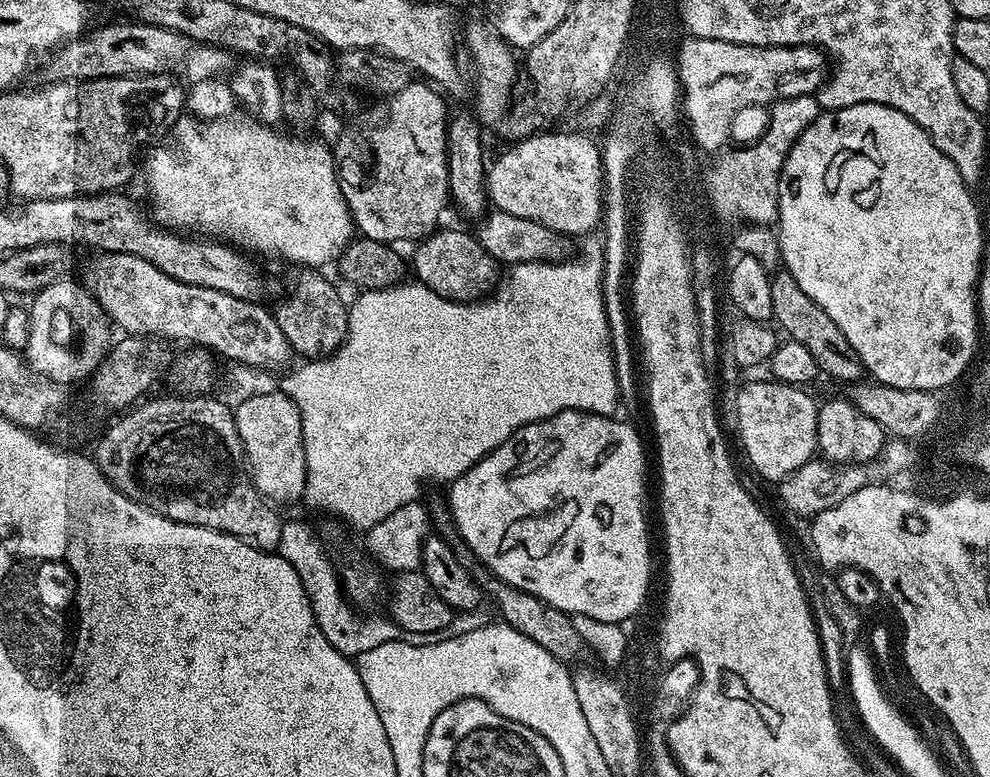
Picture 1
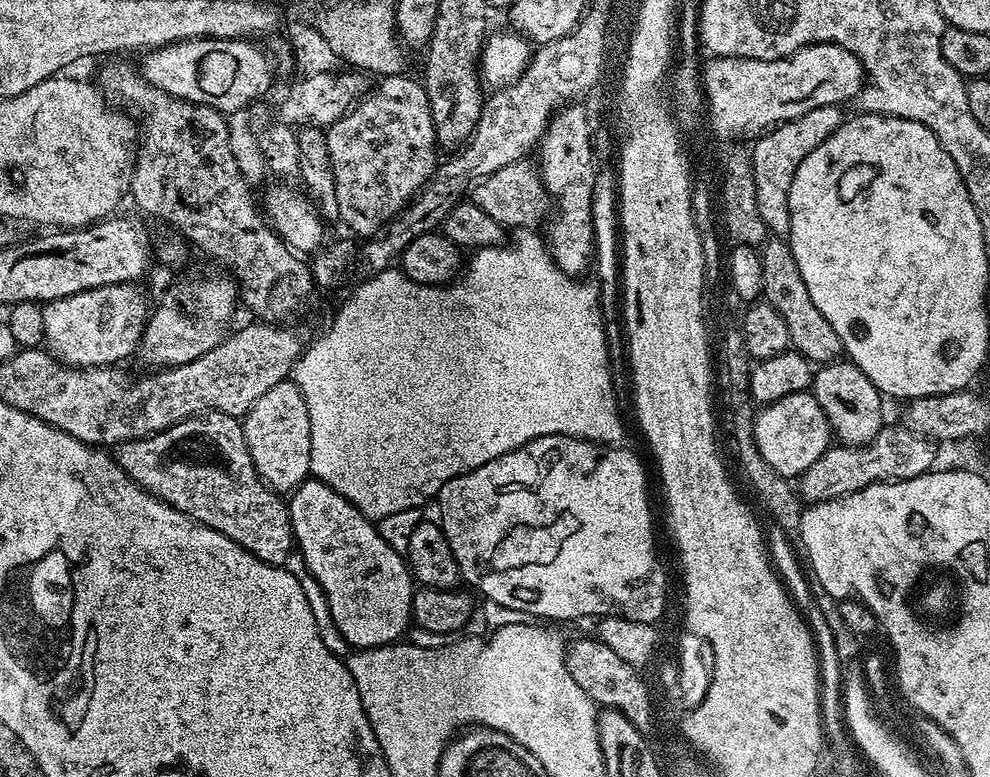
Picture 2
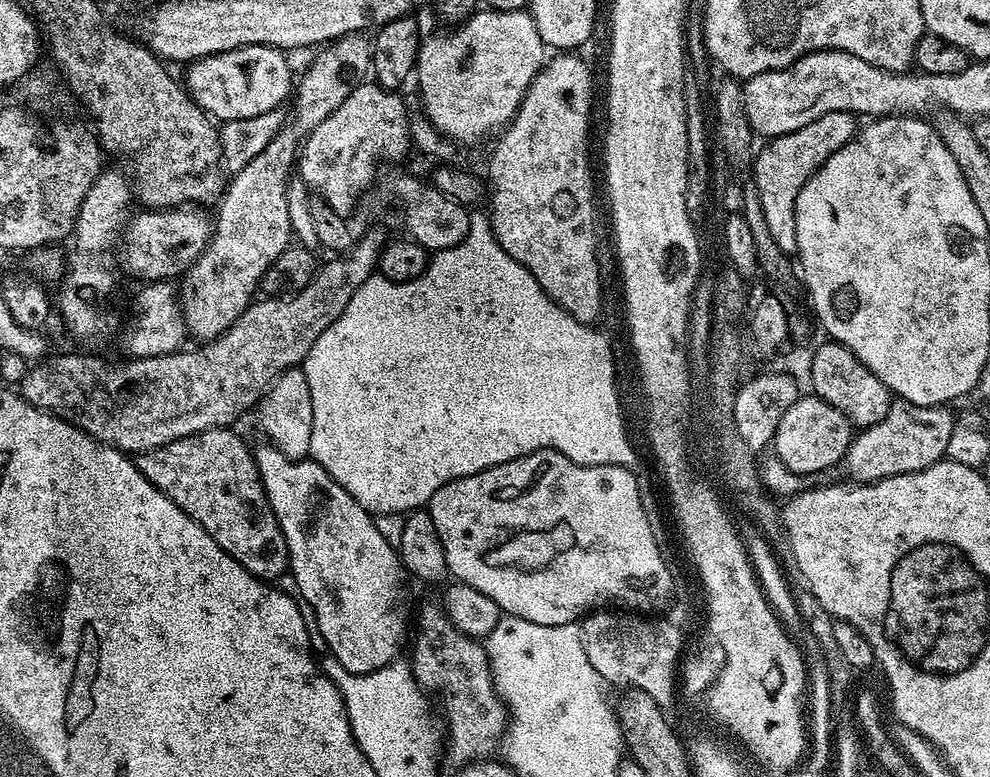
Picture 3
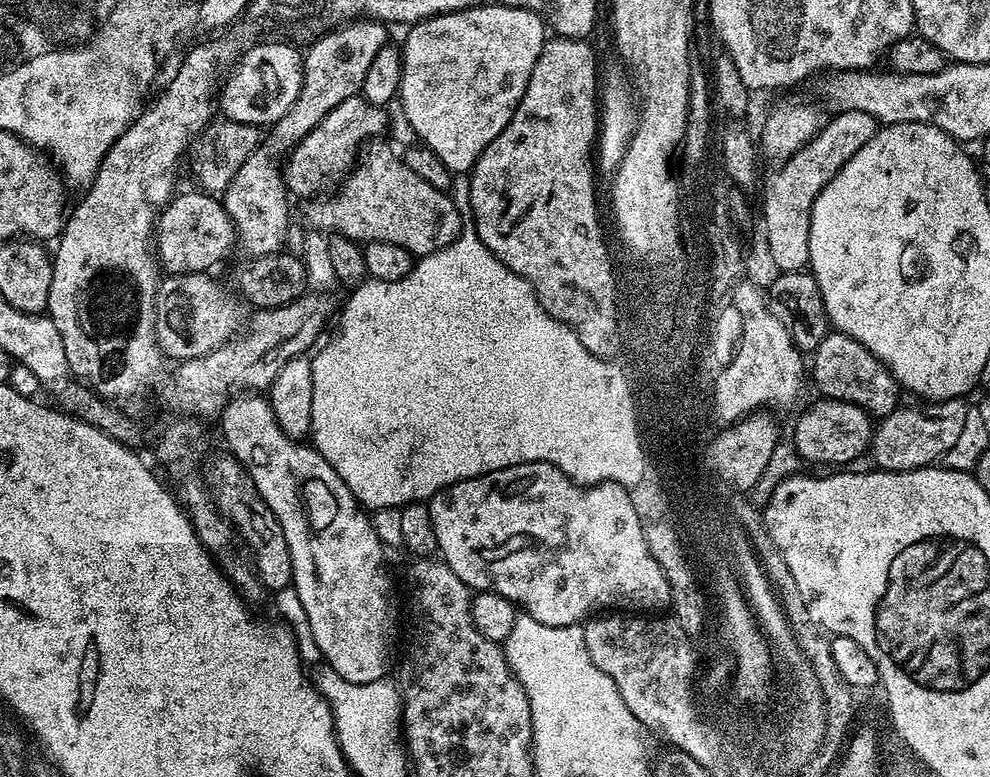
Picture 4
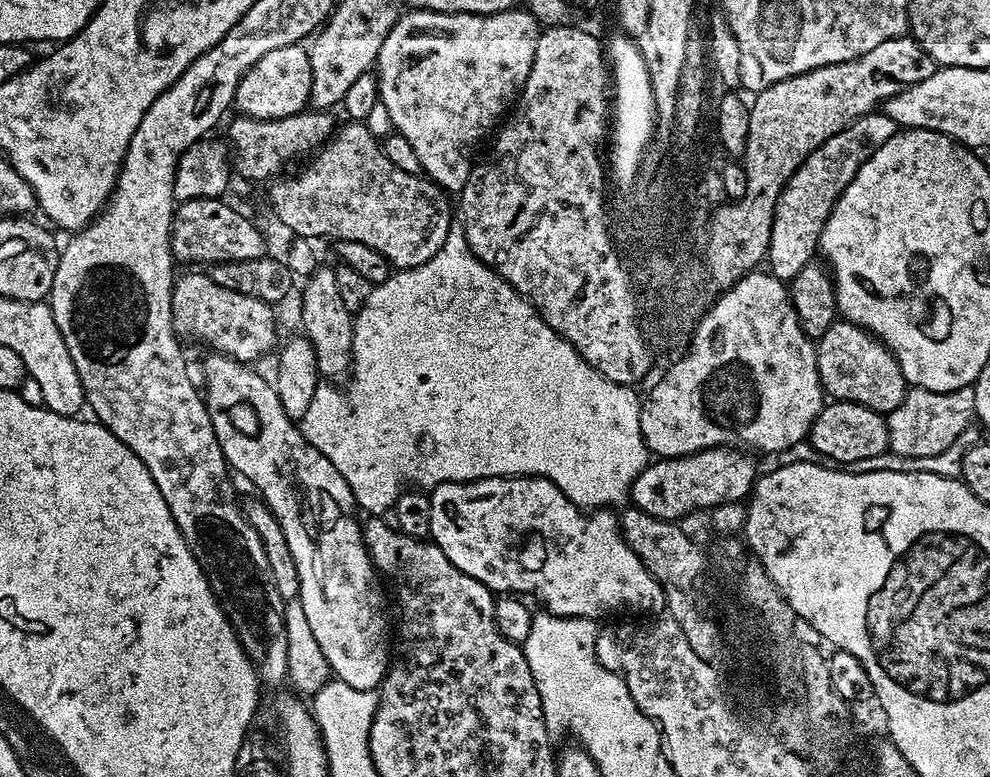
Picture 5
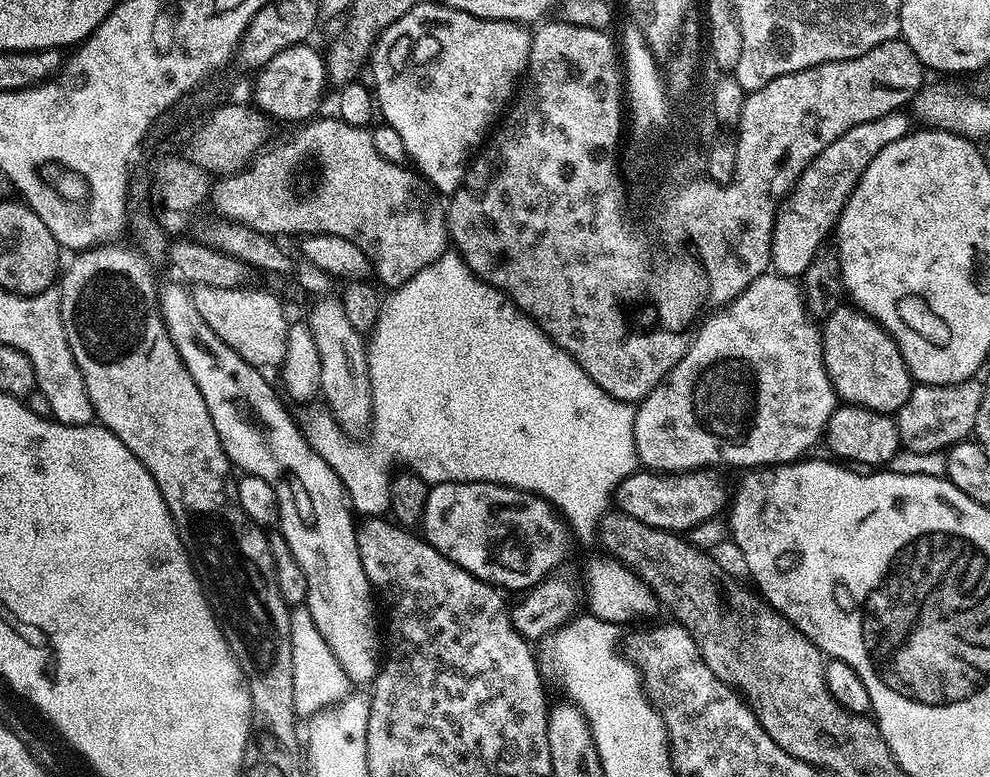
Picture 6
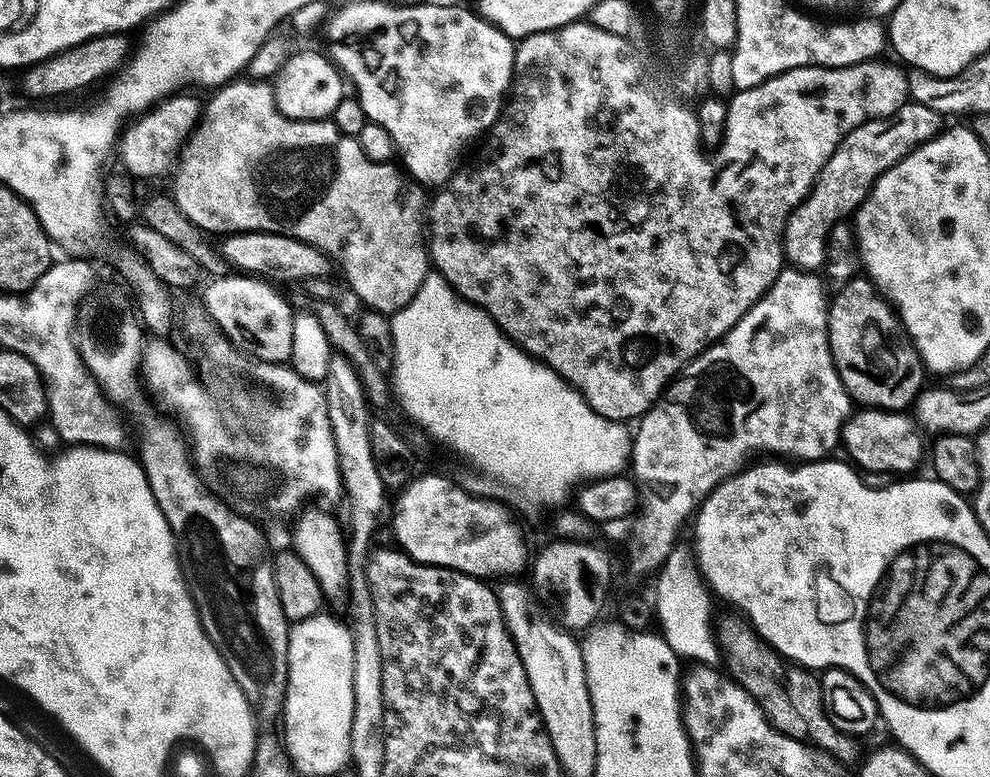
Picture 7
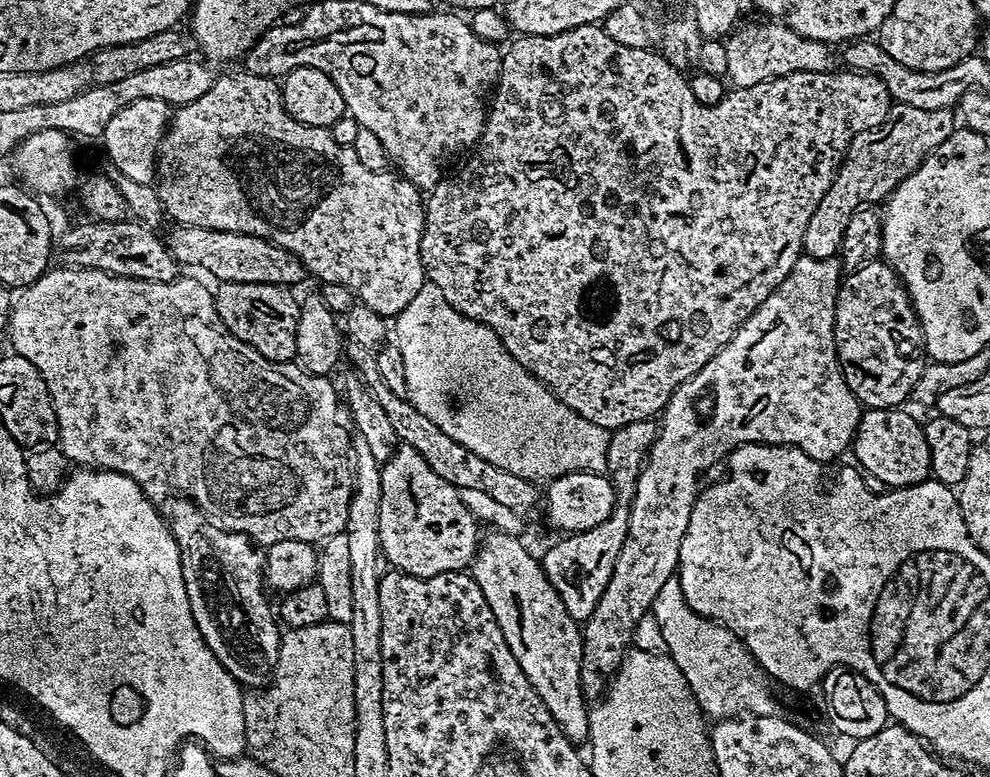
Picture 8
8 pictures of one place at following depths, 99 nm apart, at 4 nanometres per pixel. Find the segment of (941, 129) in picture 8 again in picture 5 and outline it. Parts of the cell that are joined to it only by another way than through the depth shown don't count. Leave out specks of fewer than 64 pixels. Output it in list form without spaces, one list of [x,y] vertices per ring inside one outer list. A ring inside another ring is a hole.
[[[884,111],[869,112],[867,116],[858,117],[853,124],[846,126],[838,134],[834,134],[834,138],[822,142],[822,146],[818,146],[818,150],[811,152],[802,162],[802,166],[798,166],[798,170],[794,170],[794,174],[786,182],[774,210],[774,222],[770,230],[770,246],[766,257],[766,264],[771,275],[777,276],[779,280],[785,282],[792,281],[804,266],[814,260],[820,247],[820,235],[824,229],[824,223],[842,190],[852,181],[860,167],[872,157],[874,150],[878,150],[886,142],[890,142],[890,138],[895,136],[897,131],[898,125]]]

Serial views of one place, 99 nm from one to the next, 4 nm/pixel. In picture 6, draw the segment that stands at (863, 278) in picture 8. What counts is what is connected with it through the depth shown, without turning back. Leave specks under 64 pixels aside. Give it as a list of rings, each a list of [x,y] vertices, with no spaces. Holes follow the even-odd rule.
[[[839,306],[822,320],[824,365],[832,389],[845,405],[895,414],[914,387],[906,362],[884,327],[855,306]]]

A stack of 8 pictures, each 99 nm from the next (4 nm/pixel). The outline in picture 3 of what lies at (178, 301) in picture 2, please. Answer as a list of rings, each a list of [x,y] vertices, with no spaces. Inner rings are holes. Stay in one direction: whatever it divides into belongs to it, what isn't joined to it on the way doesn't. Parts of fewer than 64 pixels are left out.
[[[353,34],[341,36],[340,39],[331,41],[319,49],[320,52],[312,60],[312,65],[304,72],[304,77],[299,77],[294,88],[296,105],[290,108],[287,123],[282,126],[270,144],[252,161],[247,162],[242,170],[238,170],[227,181],[226,187],[218,201],[220,213],[214,216],[214,231],[212,239],[206,245],[204,252],[184,272],[178,284],[178,299],[180,311],[184,313],[184,326],[189,337],[197,336],[197,341],[207,342],[216,340],[231,324],[247,310],[253,303],[254,297],[260,288],[260,280],[266,270],[290,246],[293,239],[290,215],[287,209],[287,184],[293,173],[294,165],[298,160],[298,153],[307,140],[309,134],[318,127],[360,84],[369,79],[372,71],[372,49],[374,47],[367,35]]]

